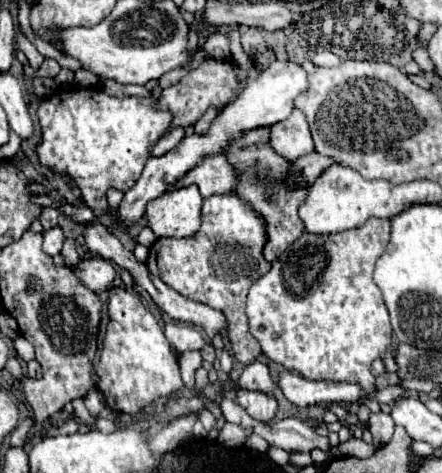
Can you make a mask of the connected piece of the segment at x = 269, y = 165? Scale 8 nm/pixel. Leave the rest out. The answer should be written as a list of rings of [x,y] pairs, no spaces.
[[[258,128],[250,134],[246,134],[244,138],[236,140],[226,156],[228,160],[236,166],[238,170],[238,188],[236,194],[242,200],[248,200],[254,210],[258,214],[264,216],[266,220],[266,232],[268,232],[268,242],[264,246],[264,258],[268,262],[274,262],[302,232],[304,232],[304,224],[298,218],[298,206],[302,204],[302,200],[306,198],[308,190],[286,190],[286,186],[282,184],[282,178],[288,172],[288,160],[284,160],[282,156],[278,156],[270,146],[268,146],[268,128]]]

